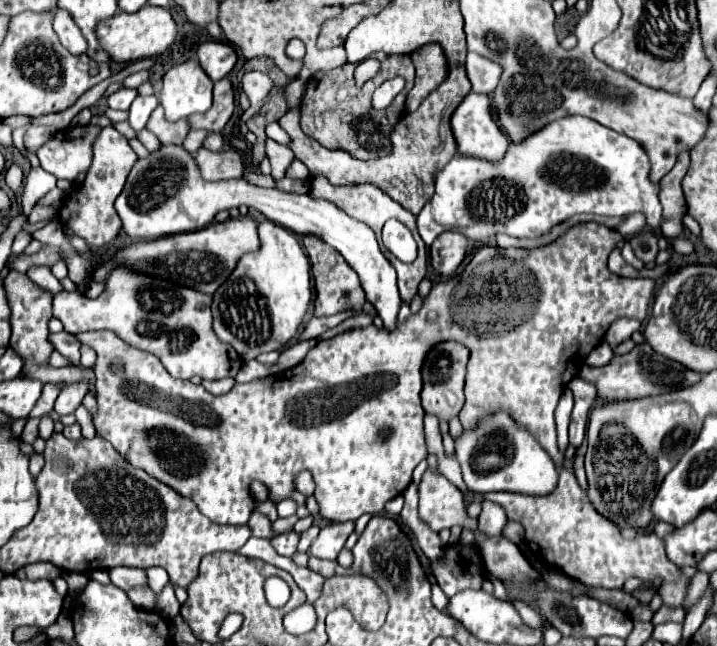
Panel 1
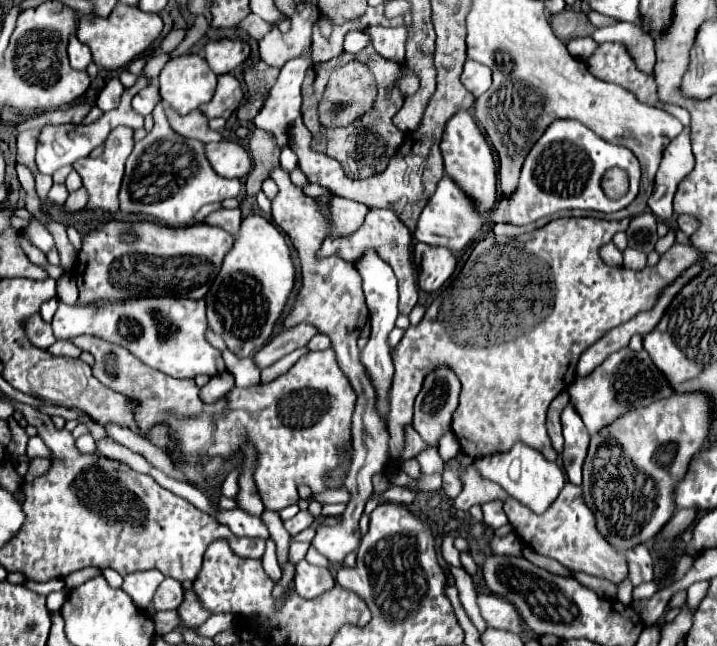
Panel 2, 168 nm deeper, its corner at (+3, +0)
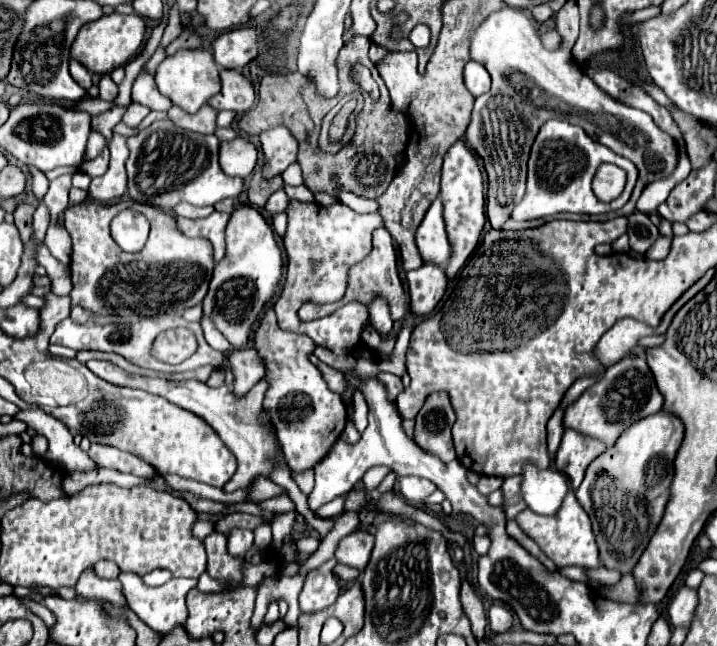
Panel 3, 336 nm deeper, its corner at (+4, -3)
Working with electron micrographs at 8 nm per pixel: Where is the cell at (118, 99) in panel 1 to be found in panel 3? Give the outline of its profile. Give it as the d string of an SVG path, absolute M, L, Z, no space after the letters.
M108 74L102 76L98 88L100 88L100 98L102 98L102 100L106 100L106 102L114 102L114 100L116 100L116 96L118 96L118 86L112 82L112 78L110 78Z

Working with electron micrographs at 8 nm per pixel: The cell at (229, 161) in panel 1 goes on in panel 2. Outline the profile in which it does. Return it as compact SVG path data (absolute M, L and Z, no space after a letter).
M219 141L205 147L207 159L221 177L245 177L251 171L251 157L237 141Z

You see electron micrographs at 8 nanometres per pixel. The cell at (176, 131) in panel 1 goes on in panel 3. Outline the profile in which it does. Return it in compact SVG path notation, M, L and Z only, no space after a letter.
M204 104L196 114L188 114L178 106L172 106L168 110L168 118L184 130L200 132L200 134L214 134L216 130L216 112L208 104Z

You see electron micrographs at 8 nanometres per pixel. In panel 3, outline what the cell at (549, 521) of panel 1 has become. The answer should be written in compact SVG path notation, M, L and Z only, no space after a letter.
M568 492L560 510L554 516L538 516L534 512L530 512L528 508L524 512L520 512L516 516L518 526L540 546L540 550L560 568L564 566L582 566L588 570L594 568L602 568L602 560L600 560L600 552L596 546L596 538L592 532L592 522L588 518L588 514L580 508L574 492Z

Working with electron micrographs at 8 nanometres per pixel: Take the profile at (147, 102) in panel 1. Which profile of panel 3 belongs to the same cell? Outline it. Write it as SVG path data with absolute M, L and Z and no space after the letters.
M140 74L136 78L132 86L132 102L138 102L150 110L162 110L162 112L166 112L172 106L172 102L158 92L152 76L148 74Z

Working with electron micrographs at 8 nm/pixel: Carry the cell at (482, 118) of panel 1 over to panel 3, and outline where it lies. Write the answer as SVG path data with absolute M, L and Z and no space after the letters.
M460 138L456 140L450 150L444 156L444 166L442 166L442 186L440 186L440 198L444 202L444 220L446 220L446 230L452 242L452 258L446 266L448 278L452 278L466 258L474 252L478 246L480 234L486 224L486 200L484 200L484 178L482 170L478 166L476 154L466 146L466 142Z

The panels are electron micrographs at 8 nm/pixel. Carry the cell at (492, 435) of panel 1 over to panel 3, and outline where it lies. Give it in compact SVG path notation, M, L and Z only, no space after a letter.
M524 462L522 466L522 482L520 482L520 492L526 502L526 506L532 512L550 516L556 514L560 508L568 488L566 476L554 468L540 470L532 462Z

